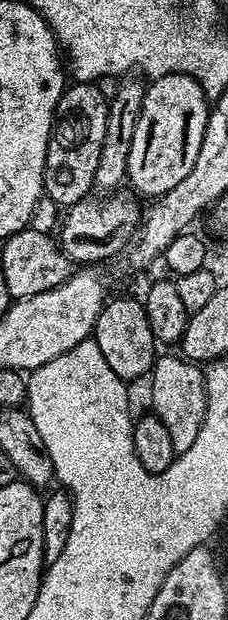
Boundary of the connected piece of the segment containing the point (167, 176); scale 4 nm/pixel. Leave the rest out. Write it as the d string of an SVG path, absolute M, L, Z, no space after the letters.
M169 73L153 78L146 85L144 103L132 135L132 147L128 151L128 181L149 199L157 199L172 191L172 187L176 187L176 183L180 183L184 175L192 171L192 163L196 163L209 117L206 92L195 77L187 73Z

